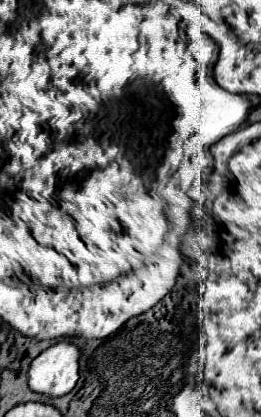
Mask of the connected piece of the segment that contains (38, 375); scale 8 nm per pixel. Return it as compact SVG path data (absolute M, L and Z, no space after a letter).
M61 341L51 345L31 361L29 387L51 397L69 393L79 379L79 357L81 351L75 343Z

